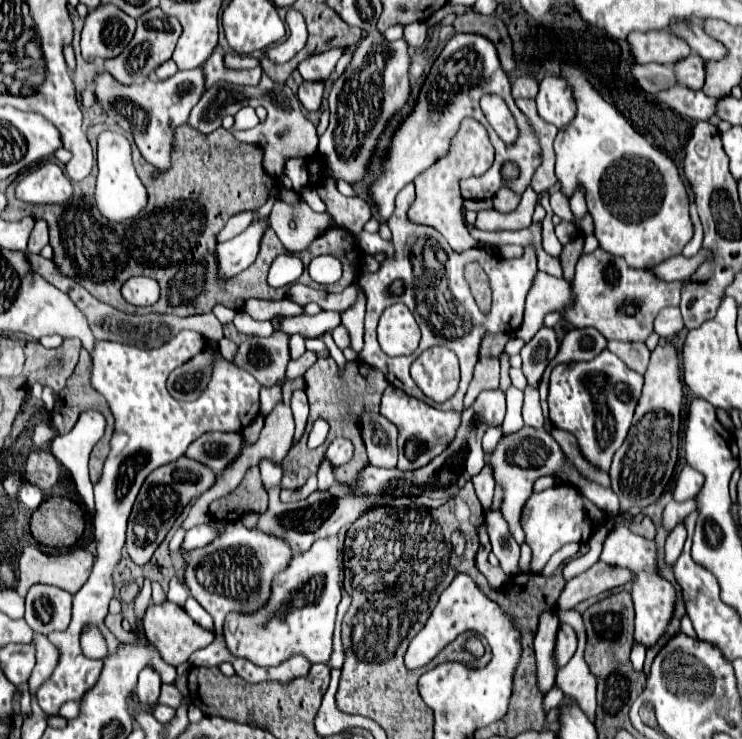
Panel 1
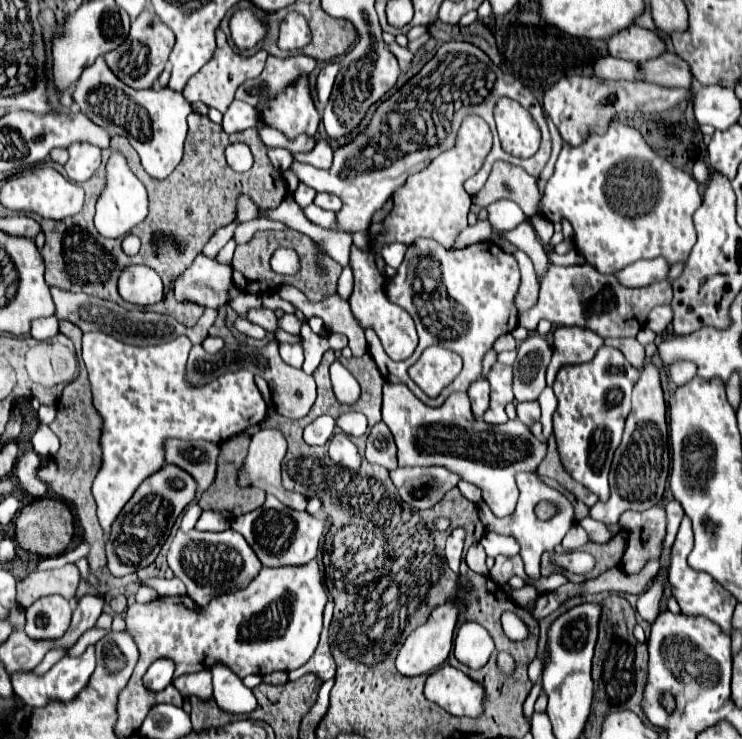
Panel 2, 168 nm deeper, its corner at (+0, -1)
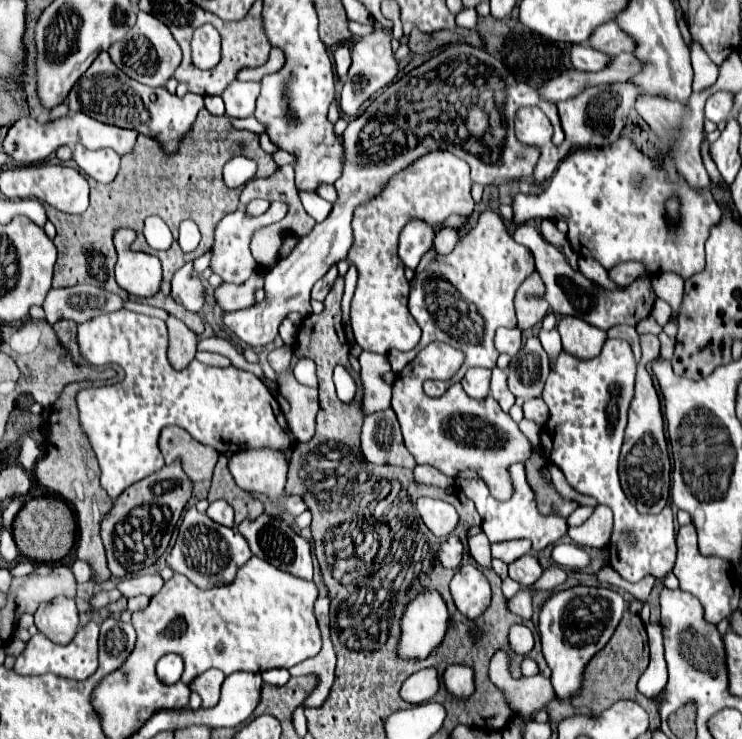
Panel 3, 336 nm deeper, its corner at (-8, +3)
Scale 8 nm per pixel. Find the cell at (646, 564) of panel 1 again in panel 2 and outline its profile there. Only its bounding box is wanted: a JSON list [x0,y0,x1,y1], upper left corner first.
[580,517,614,543]

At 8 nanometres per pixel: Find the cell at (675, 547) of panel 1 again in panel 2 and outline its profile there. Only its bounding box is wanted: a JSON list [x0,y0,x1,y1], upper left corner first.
[636,571,666,625]

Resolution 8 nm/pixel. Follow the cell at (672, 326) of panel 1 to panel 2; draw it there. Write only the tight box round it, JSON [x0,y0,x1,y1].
[646,305,672,333]

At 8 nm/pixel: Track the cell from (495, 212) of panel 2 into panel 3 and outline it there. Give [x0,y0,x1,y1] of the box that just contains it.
[512,137,720,279]

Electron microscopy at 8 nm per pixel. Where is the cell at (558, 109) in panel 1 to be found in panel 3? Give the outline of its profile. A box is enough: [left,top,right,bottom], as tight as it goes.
[534,83,644,183]

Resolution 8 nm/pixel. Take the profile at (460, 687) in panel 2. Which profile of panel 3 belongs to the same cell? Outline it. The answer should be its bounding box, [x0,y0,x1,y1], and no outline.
[444,665,476,699]

